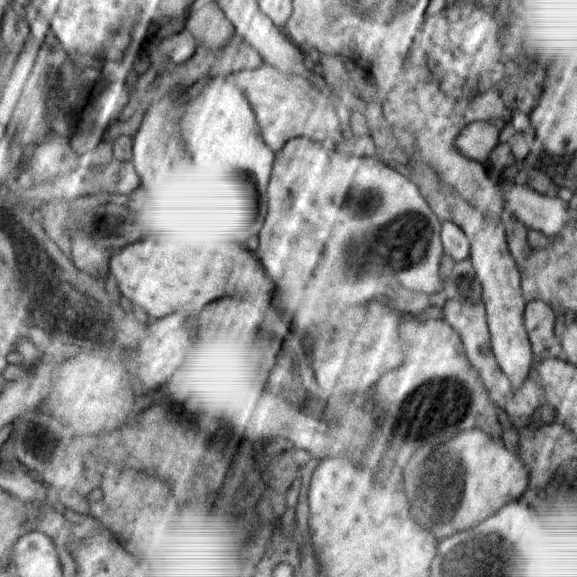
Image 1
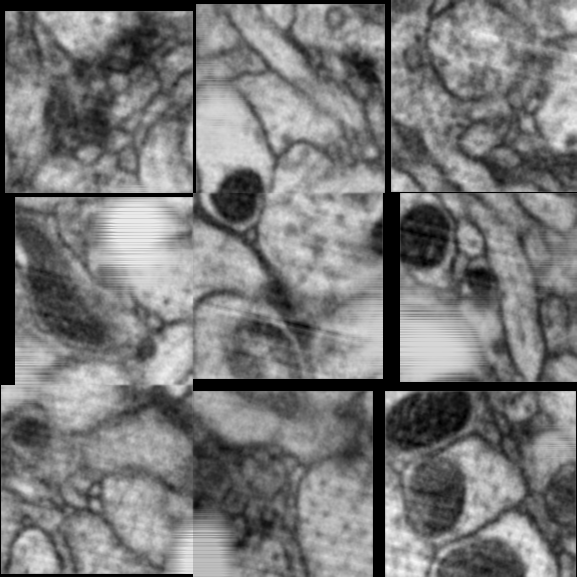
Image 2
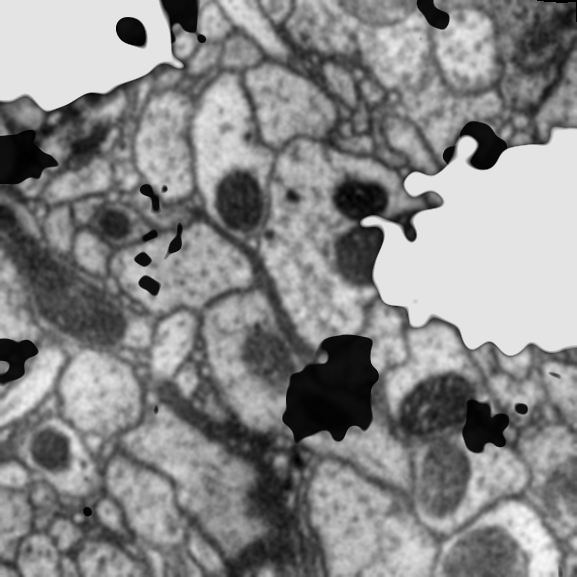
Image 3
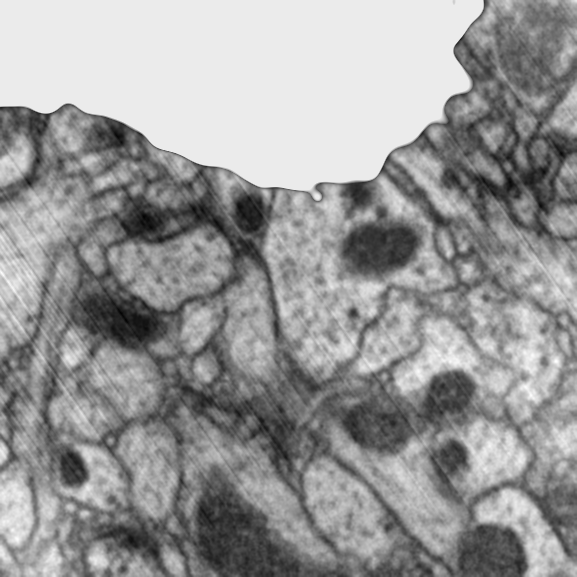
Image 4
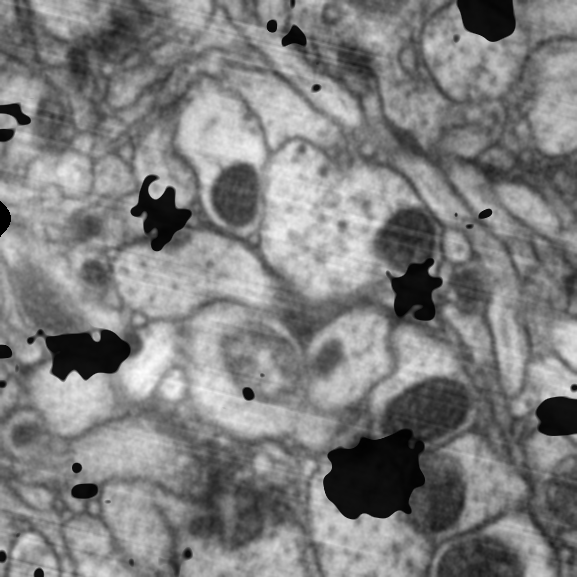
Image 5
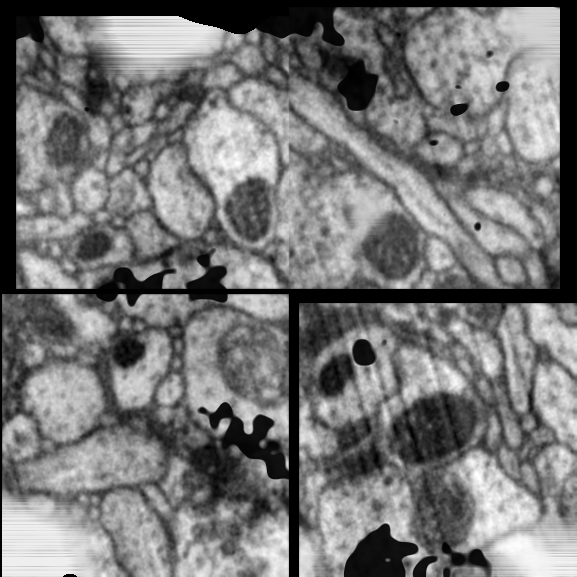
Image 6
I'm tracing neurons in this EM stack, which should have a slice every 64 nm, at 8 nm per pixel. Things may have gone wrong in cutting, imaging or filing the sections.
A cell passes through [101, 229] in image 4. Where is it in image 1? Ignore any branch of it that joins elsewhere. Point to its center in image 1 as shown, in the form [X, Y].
[87, 256]

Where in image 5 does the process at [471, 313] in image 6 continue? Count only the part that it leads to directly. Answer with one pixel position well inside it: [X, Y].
[470, 289]

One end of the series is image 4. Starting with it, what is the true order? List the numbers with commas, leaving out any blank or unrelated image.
4, 3, 1, 2, 5, 6

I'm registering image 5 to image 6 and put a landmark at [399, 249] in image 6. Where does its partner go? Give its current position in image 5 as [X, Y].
[416, 243]

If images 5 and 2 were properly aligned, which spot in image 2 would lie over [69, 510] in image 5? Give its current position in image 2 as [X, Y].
[69, 506]

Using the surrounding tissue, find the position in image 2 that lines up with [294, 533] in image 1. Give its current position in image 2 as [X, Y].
[282, 539]

